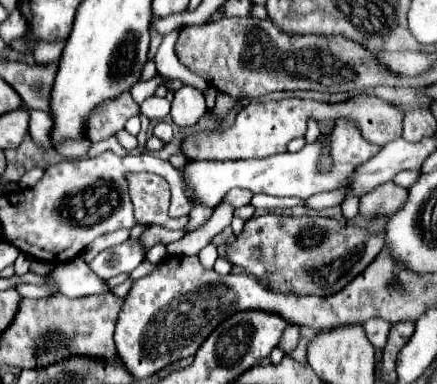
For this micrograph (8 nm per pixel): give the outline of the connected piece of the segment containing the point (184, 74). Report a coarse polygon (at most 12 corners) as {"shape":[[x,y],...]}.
{"shape":[[179,29],[163,37],[155,55],[157,73],[205,93],[207,83],[179,63],[173,45]]}

